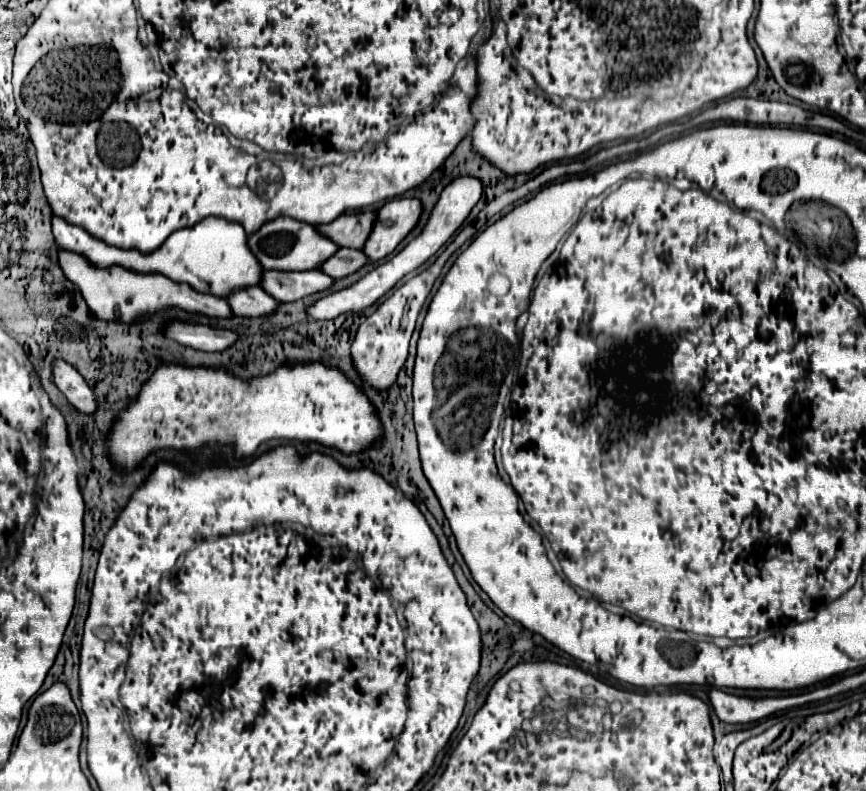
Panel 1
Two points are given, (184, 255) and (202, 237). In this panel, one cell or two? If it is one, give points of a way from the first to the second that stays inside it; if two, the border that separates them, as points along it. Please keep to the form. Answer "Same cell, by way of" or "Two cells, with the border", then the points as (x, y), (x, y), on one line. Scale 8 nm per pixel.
Same cell, by way of (194, 248)

